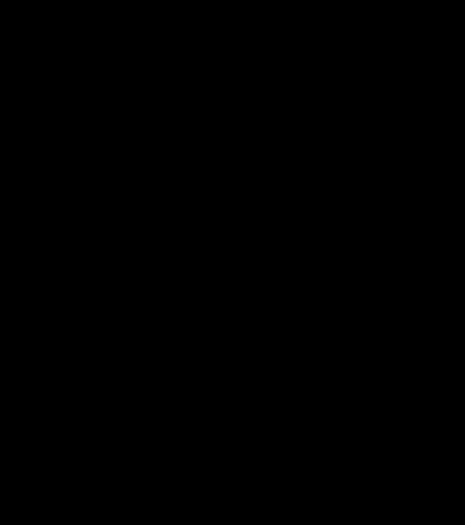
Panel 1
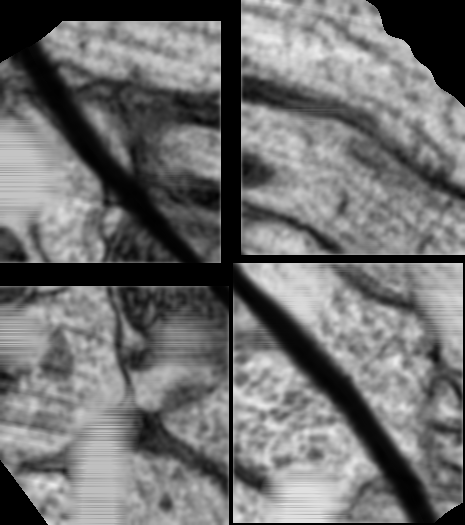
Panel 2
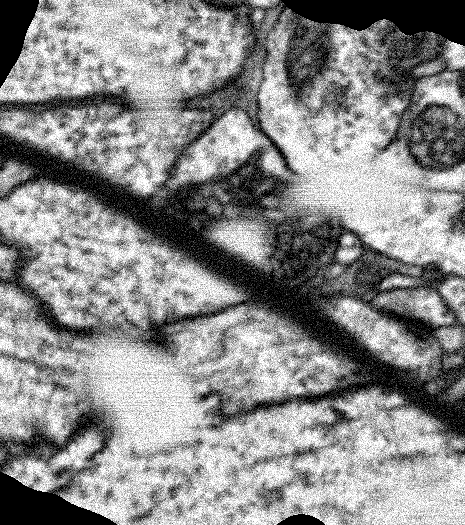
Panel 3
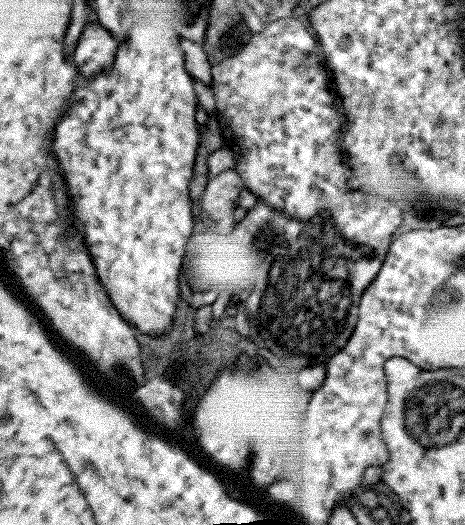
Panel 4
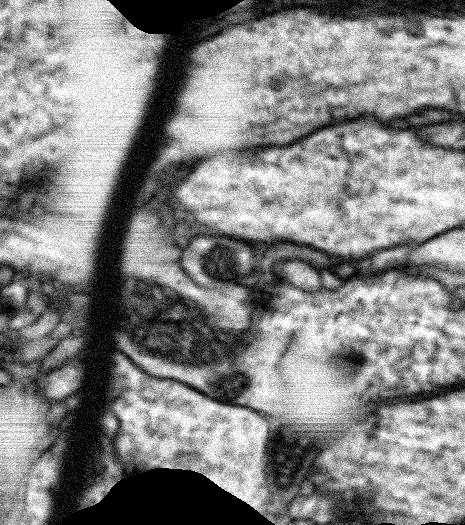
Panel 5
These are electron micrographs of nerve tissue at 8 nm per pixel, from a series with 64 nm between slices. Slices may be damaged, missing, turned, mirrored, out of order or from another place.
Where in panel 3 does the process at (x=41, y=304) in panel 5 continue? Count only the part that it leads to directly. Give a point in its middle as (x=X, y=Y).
(x=462, y=297)

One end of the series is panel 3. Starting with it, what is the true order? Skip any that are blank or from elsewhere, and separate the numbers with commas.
3, 4, 2, 5

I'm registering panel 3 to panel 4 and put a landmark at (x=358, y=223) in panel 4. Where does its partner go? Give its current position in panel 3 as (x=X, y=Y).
(x=227, y=156)

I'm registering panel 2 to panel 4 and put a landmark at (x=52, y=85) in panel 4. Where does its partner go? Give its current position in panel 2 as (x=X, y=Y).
(x=457, y=349)

